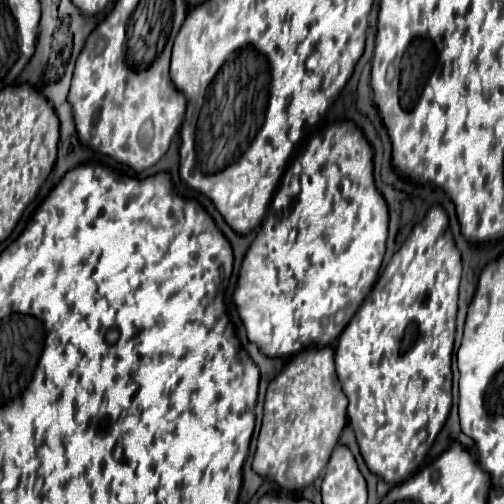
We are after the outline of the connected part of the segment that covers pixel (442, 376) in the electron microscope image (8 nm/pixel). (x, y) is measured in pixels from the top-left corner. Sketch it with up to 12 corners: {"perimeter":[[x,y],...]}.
{"perimeter":[[433,206],[337,338],[369,470],[451,408],[461,254]]}

